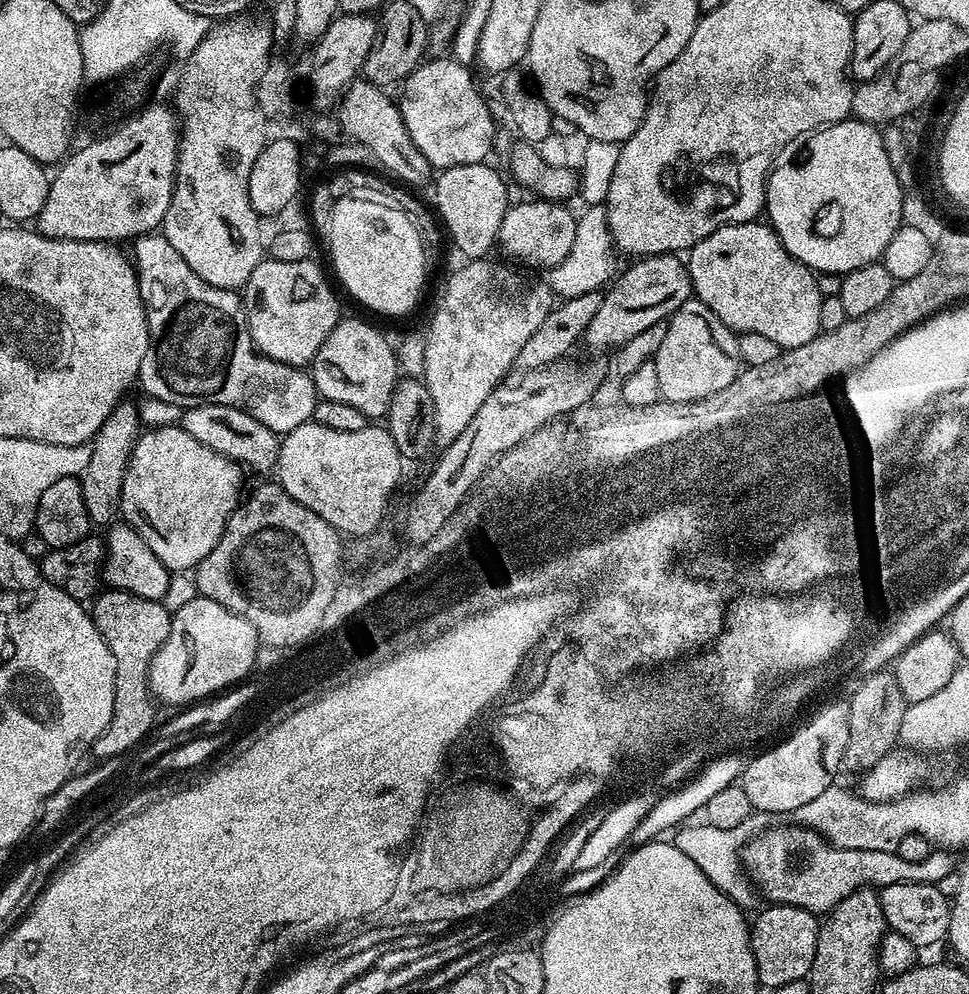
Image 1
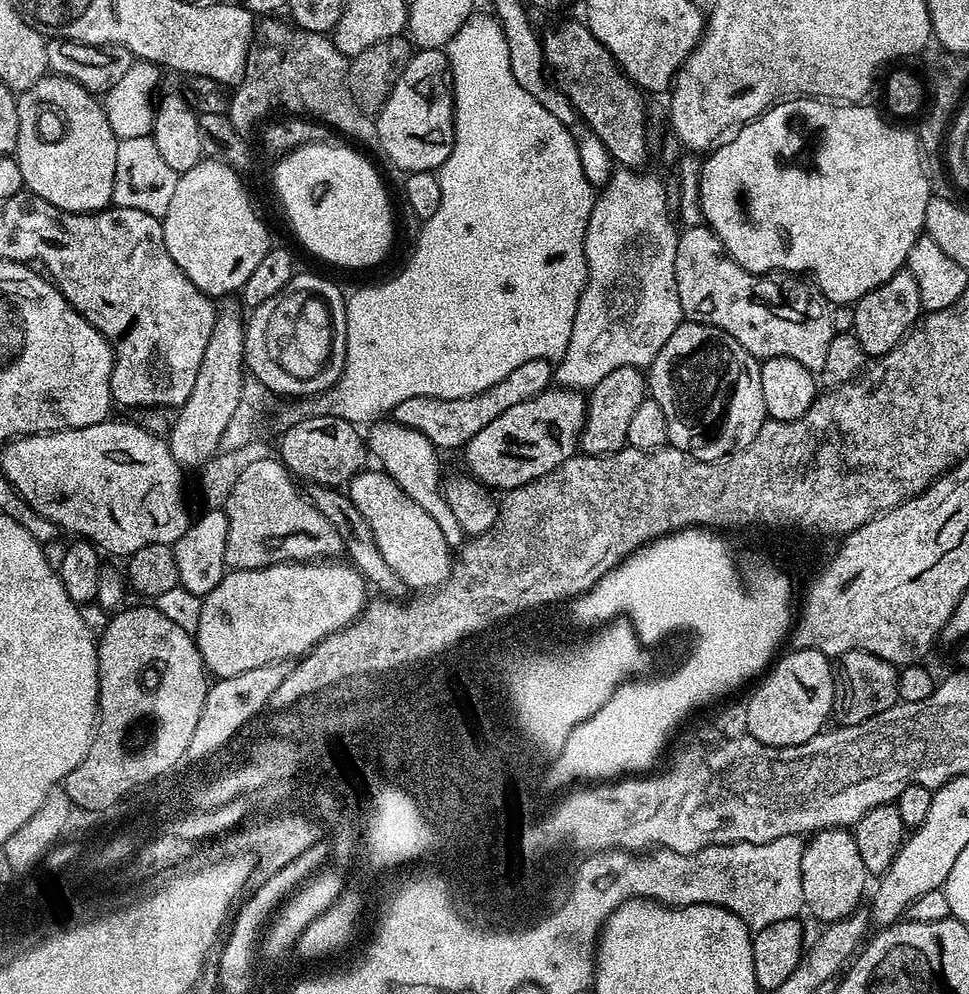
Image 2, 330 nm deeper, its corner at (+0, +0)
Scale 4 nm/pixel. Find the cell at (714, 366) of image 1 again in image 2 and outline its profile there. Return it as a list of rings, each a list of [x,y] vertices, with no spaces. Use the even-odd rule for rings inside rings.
[[[682,322],[670,334],[666,346],[658,350],[654,362],[647,369],[647,391],[651,399],[662,406],[666,414],[668,444],[690,454],[696,460],[723,460],[734,452],[742,451],[762,430],[768,416],[766,402],[762,402],[761,361],[750,355],[739,342],[722,330],[705,324]]]

